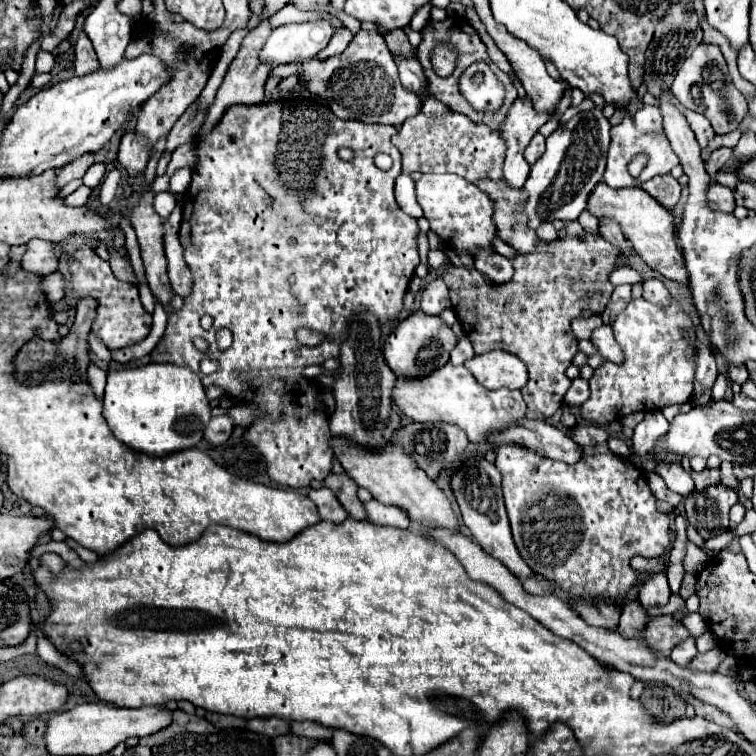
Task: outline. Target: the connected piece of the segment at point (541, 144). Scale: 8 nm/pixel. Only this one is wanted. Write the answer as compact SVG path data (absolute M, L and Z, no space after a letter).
M535 134L533 140L531 140L531 144L525 150L525 160L533 166L543 156L543 152L545 152L545 138L541 134Z

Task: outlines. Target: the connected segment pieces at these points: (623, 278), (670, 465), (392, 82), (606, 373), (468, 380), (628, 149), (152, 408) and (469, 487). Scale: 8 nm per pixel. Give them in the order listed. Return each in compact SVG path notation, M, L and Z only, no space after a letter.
M625 266L625 268L619 268L619 270L615 270L613 274L611 274L611 282L615 284L615 286L619 286L619 284L641 284L643 282L643 278L641 278L641 274L635 270L635 268L631 268L631 266Z
M655 462L655 472L665 480L669 490L681 494L683 498L693 492L693 478L683 470L681 462Z
M359 30L343 54L323 62L311 58L303 62L301 68L301 78L307 80L307 90L323 98L331 106L331 112L335 112L335 116L341 120L401 126L407 118L421 110L423 96L403 88L391 52L377 30Z
M643 298L631 300L613 322L615 340L625 352L625 362L621 366L605 362L595 370L595 376L589 380L591 398L581 406L583 418L603 426L607 422L617 422L631 412L659 410L663 406L689 402L693 398L695 364L691 358L693 350L683 336L685 330L695 338L693 322L679 300L671 300L671 306L667 308L649 304Z
M447 362L443 368L433 370L427 376L407 378L399 376L393 392L391 402L411 420L415 422L447 422L457 424L465 430L469 442L485 444L485 434L493 428L505 428L521 418L525 418L525 400L521 390L487 390L465 366L453 366Z
M643 106L635 118L623 118L621 124L611 128L611 148L609 148L609 160L607 160L607 170L605 170L605 184L611 188L625 188L625 186L637 186L639 180L635 180L627 166L629 158L635 158L637 154L645 154L649 160L641 172L641 182L651 180L657 174L667 174L671 168L679 164L677 154L671 150L671 144L667 142L663 134L663 120L661 120L661 110L657 106Z
M145 364L109 370L103 396L103 416L117 440L137 452L165 456L201 442L211 420L211 404L199 376L175 364Z
M471 454L467 456L459 468L451 474L451 490L455 494L455 500L459 504L461 516L465 526L471 530L473 538L477 540L477 544L489 552L493 558L501 560L519 580L531 578L535 576L531 572L531 568L521 560L515 544L513 544L513 536L511 536L511 526L509 526L509 518L505 512L505 504L503 504L503 492L501 492L501 472L497 470L495 464L487 462L483 454Z

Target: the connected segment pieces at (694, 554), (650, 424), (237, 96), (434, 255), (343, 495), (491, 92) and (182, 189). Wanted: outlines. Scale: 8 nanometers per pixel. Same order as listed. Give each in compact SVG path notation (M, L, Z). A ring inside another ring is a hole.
M687 542L685 570L687 570L687 572L691 572L691 574L697 574L697 570L699 570L701 566L705 566L705 562L707 562L707 554L705 554L699 546L695 546L695 544Z
M647 412L645 420L641 424L637 424L635 434L631 438L633 456L637 456L639 460L651 460L655 442L663 434L667 434L667 430L669 430L669 422L665 420L665 416L661 412Z
M263 18L255 28L249 30L249 34L245 36L245 40L241 42L241 50L237 52L235 60L231 62L231 66L229 66L229 70L227 70L227 74L225 74L225 80L223 80L221 88L217 90L215 102L213 102L211 108L209 108L209 116L207 116L205 124L201 126L201 132L211 130L211 128L219 122L219 118L223 116L223 112L225 112L229 106L233 106L233 104L259 104L259 102L263 102L265 82L267 82L267 78L269 78L273 66L271 66L271 64L265 64L265 62L259 62L259 52L261 52L261 48L265 46L265 40L269 38L271 30L273 30L273 28L271 28L271 24L269 24L267 18Z
M430 250L428 252L428 264L433 269L440 269L448 263L448 258L443 251Z
M345 472L343 474L329 474L323 481L313 480L311 488L319 489L321 487L329 488L335 492L343 508L355 518L355 520L365 520L367 512L363 508L363 502L357 498L357 484L353 478L349 478Z
M485 62L472 64L461 76L461 92L466 100L477 110L497 110L503 102L505 90L497 76L489 70ZM473 74L483 74L481 82L472 82Z
M188 168L177 170L170 179L170 190L172 193L183 194L187 192L192 180L192 172Z

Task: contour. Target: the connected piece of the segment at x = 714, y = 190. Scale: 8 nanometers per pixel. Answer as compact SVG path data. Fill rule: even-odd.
M709 184L707 204L711 210L717 210L717 212L733 212L735 210L733 192L721 184Z

